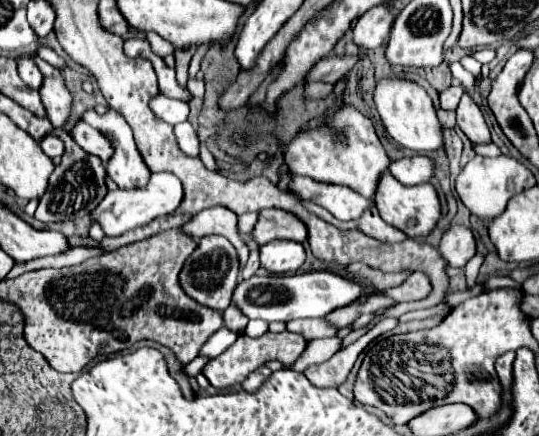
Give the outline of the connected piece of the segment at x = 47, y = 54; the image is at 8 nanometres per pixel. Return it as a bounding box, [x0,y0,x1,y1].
[37,46,66,70]

